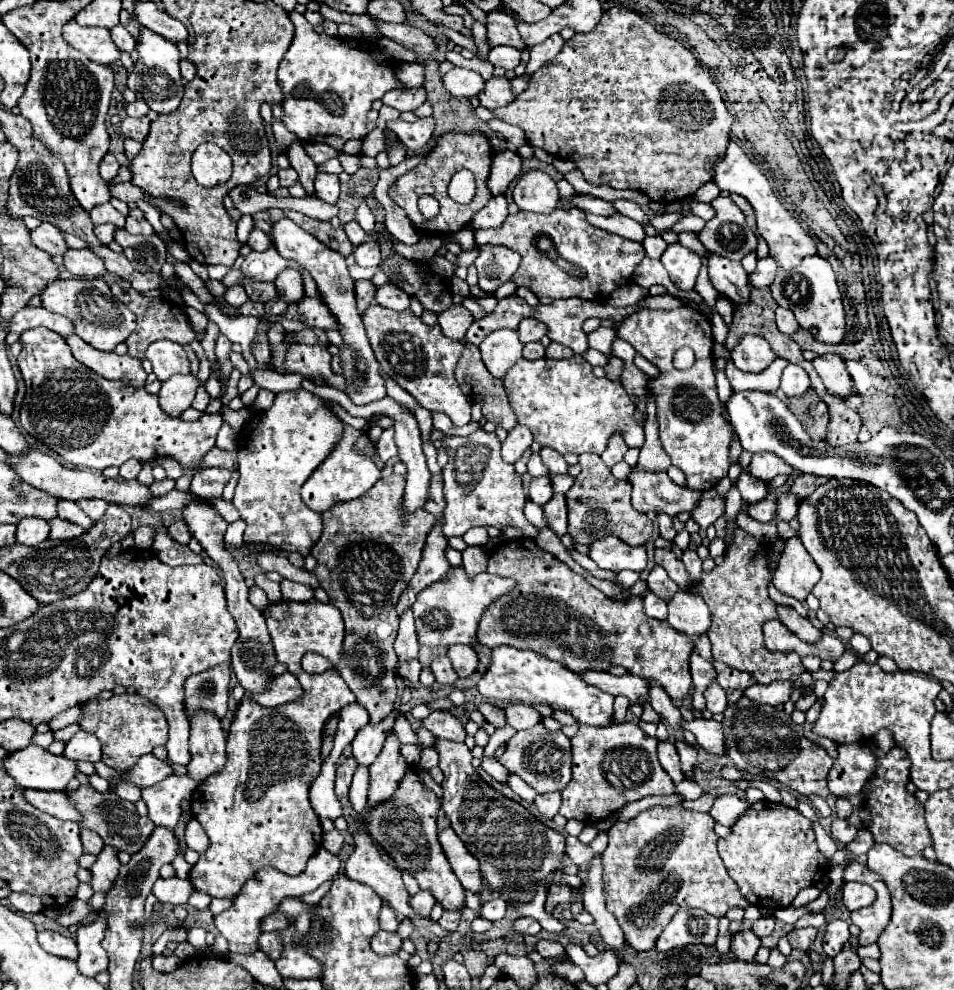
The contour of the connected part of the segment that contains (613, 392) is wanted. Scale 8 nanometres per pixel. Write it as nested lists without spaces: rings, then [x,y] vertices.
[[[582,355],[568,359],[520,359],[504,375],[508,401],[520,425],[526,425],[534,441],[552,447],[558,453],[602,453],[608,439],[620,433],[628,447],[644,443],[644,427],[634,419],[634,401],[618,381],[600,379],[592,373],[592,365]]]

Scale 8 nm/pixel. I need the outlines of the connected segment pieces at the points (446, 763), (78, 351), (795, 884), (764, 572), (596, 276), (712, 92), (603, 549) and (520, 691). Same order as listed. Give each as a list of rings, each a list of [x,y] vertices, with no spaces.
[[[436,739],[434,743],[440,755],[440,769],[444,773],[442,783],[442,809],[450,819],[456,835],[466,843],[468,851],[480,859],[482,877],[494,889],[512,889],[536,883],[560,869],[566,839],[558,831],[540,823],[520,803],[506,799],[502,793],[482,783],[472,767],[472,753],[464,743]]]
[[[68,335],[66,343],[72,349],[72,355],[90,367],[94,373],[114,379],[114,381],[126,381],[128,385],[134,387],[144,387],[146,381],[146,371],[142,369],[142,361],[132,357],[132,355],[118,355],[118,353],[102,353],[82,341],[78,335]]]
[[[772,801],[752,803],[730,827],[730,835],[718,839],[718,853],[740,893],[754,907],[788,907],[802,889],[820,883],[830,871],[828,859],[816,847],[812,823],[798,809]]]
[[[734,525],[732,535],[734,535],[734,539],[726,547],[724,563],[714,567],[710,573],[702,573],[696,581],[692,581],[688,577],[684,563],[680,559],[676,559],[676,555],[670,549],[656,549],[654,561],[668,571],[670,579],[680,589],[690,587],[694,591],[700,591],[700,597],[710,607],[708,637],[712,641],[714,659],[724,661],[738,671],[750,673],[756,679],[756,683],[764,683],[764,685],[778,681],[778,679],[784,681],[784,679],[802,675],[806,669],[800,661],[800,655],[794,651],[788,651],[788,653],[770,651],[764,645],[764,635],[762,635],[762,625],[770,619],[778,619],[776,603],[768,595],[768,583],[772,579],[768,555],[772,551],[782,553],[784,539],[778,537],[774,543],[758,543],[750,533],[746,533],[738,525]]]
[[[556,209],[550,215],[520,211],[510,215],[500,227],[474,231],[474,241],[476,245],[492,243],[518,251],[522,263],[512,281],[518,287],[528,287],[540,303],[570,297],[604,303],[614,289],[624,287],[632,279],[636,265],[646,255],[642,243],[592,227],[578,209]]]
[[[620,5],[606,9],[590,33],[576,33],[566,41],[562,51],[532,75],[530,87],[494,113],[524,129],[530,145],[576,163],[588,183],[636,189],[662,205],[692,197],[704,183],[712,181],[714,167],[726,153],[732,125],[732,115],[716,83],[694,55],[676,39],[658,33],[638,13]]]
[[[604,537],[602,541],[596,541],[594,545],[590,545],[588,555],[596,561],[600,569],[608,569],[616,573],[622,569],[640,573],[646,567],[646,549],[642,545],[630,547],[618,537]]]
[[[498,647],[492,651],[492,663],[490,669],[484,673],[484,677],[478,681],[478,691],[484,699],[496,701],[496,705],[502,703],[544,703],[552,709],[568,711],[580,725],[594,725],[594,727],[608,727],[612,725],[614,717],[614,697],[610,693],[604,693],[600,689],[594,689],[592,685],[582,683],[582,679],[566,669],[564,665],[558,665],[554,661],[546,661],[544,657],[538,657],[538,653],[520,651],[514,647]]]

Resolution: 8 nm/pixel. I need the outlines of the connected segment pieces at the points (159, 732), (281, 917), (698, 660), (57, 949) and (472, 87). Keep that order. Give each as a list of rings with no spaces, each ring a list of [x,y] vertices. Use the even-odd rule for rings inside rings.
[[[124,693],[124,695],[112,695],[110,699],[88,699],[88,701],[80,703],[80,711],[82,711],[82,715],[78,719],[80,727],[84,731],[94,733],[102,741],[102,751],[104,751],[102,761],[108,767],[114,767],[118,771],[128,771],[142,755],[151,753],[152,749],[168,741],[168,721],[166,721],[166,717],[162,715],[162,711],[156,705],[150,705],[150,701],[146,701],[142,695]]]
[[[274,913],[266,917],[266,921],[262,921],[262,931],[282,931],[286,927],[290,927],[290,919],[286,917],[286,913]]]
[[[692,653],[690,657],[690,671],[692,671],[692,683],[694,683],[694,691],[692,691],[692,705],[696,711],[704,709],[704,691],[716,681],[716,669],[712,663],[704,661],[700,655]]]
[[[40,931],[38,943],[44,951],[48,951],[56,957],[64,957],[64,959],[72,959],[72,961],[78,959],[78,947],[72,937],[64,937],[62,933],[56,933],[56,931]]]
[[[454,67],[452,71],[448,71],[444,75],[444,87],[446,91],[450,91],[456,97],[478,97],[478,93],[484,89],[486,81],[482,79],[480,73],[470,71],[470,69],[462,69],[462,67]]]

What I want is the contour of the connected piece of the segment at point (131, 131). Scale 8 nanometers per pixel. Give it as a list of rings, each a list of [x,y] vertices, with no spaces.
[[[126,117],[122,123],[120,123],[120,129],[124,133],[124,137],[130,137],[130,139],[136,139],[136,141],[144,141],[148,131],[150,131],[150,119],[148,117],[140,117],[140,119],[132,119],[132,117]]]

